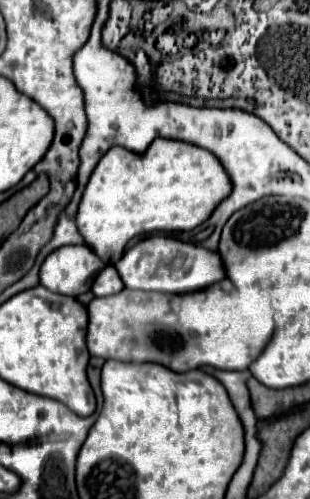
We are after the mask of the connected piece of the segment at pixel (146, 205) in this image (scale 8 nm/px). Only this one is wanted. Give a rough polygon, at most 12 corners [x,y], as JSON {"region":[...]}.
{"region":[[185,141],[111,147],[75,225],[115,265],[139,233],[193,231],[231,193]]}

